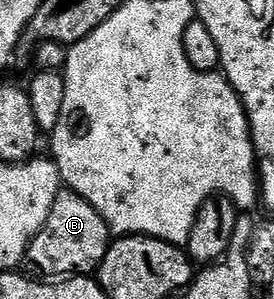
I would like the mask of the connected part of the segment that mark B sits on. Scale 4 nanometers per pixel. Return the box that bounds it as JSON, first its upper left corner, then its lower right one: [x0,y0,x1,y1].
[26,189,110,277]

